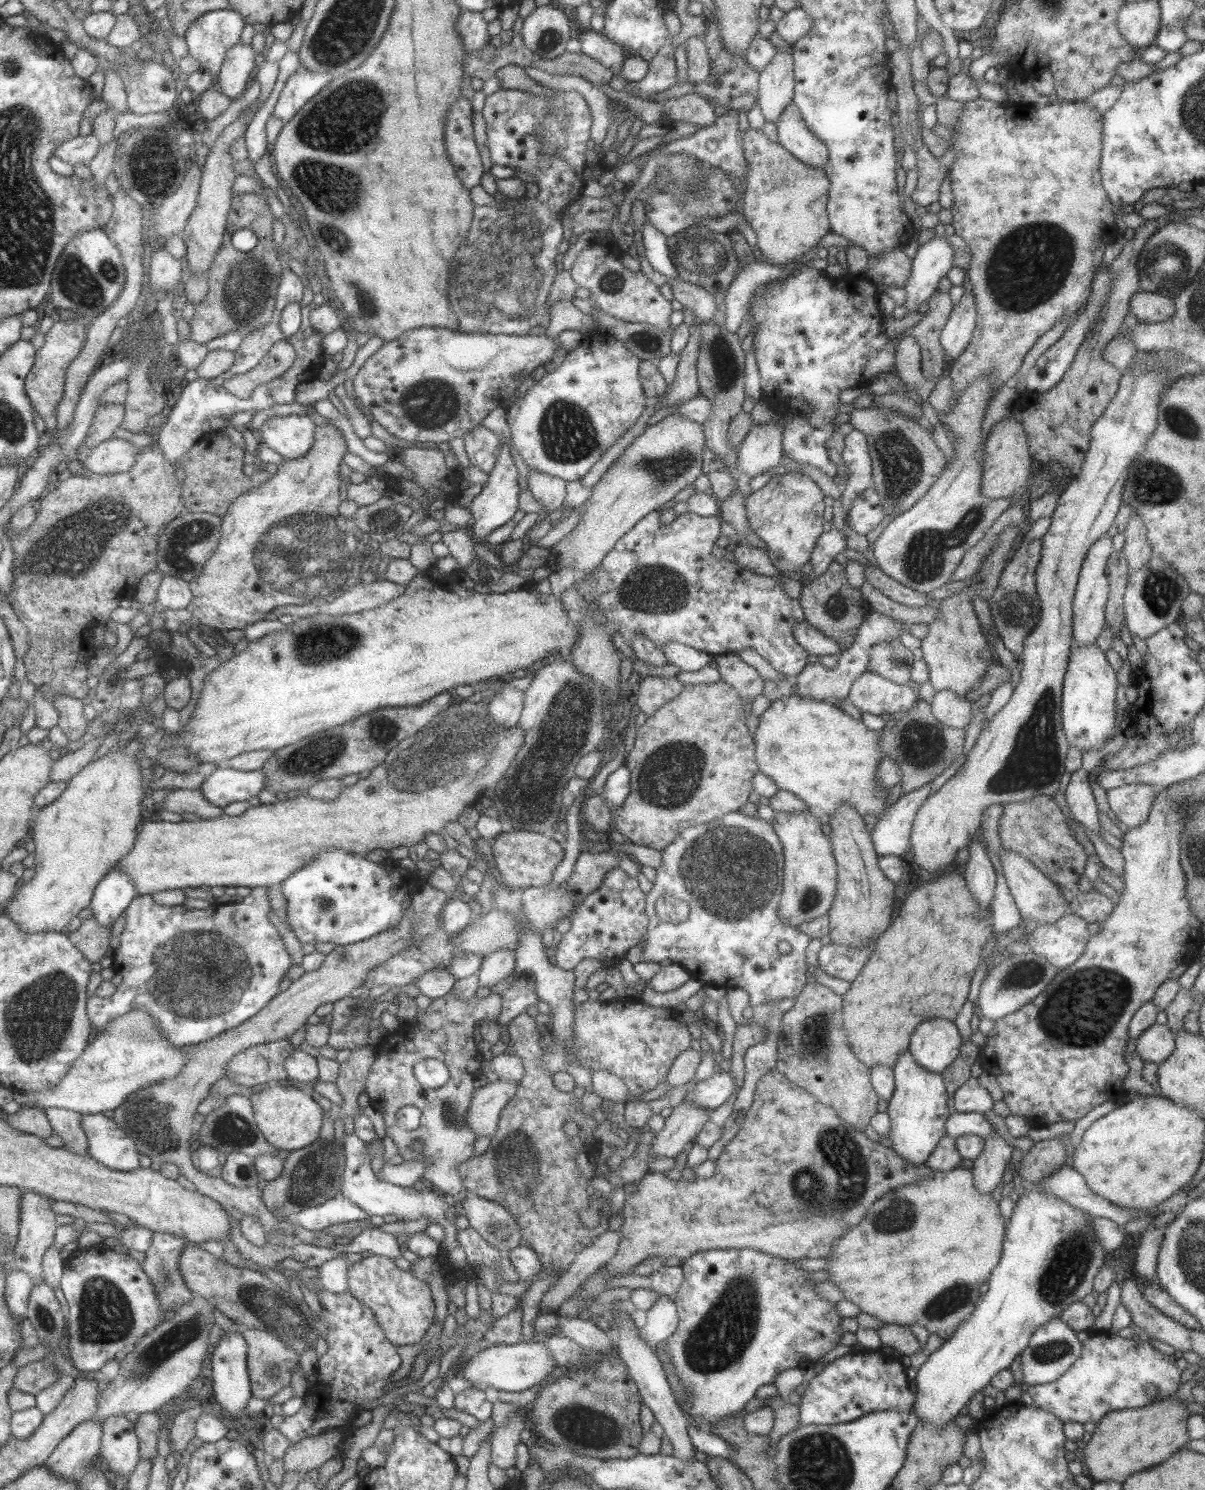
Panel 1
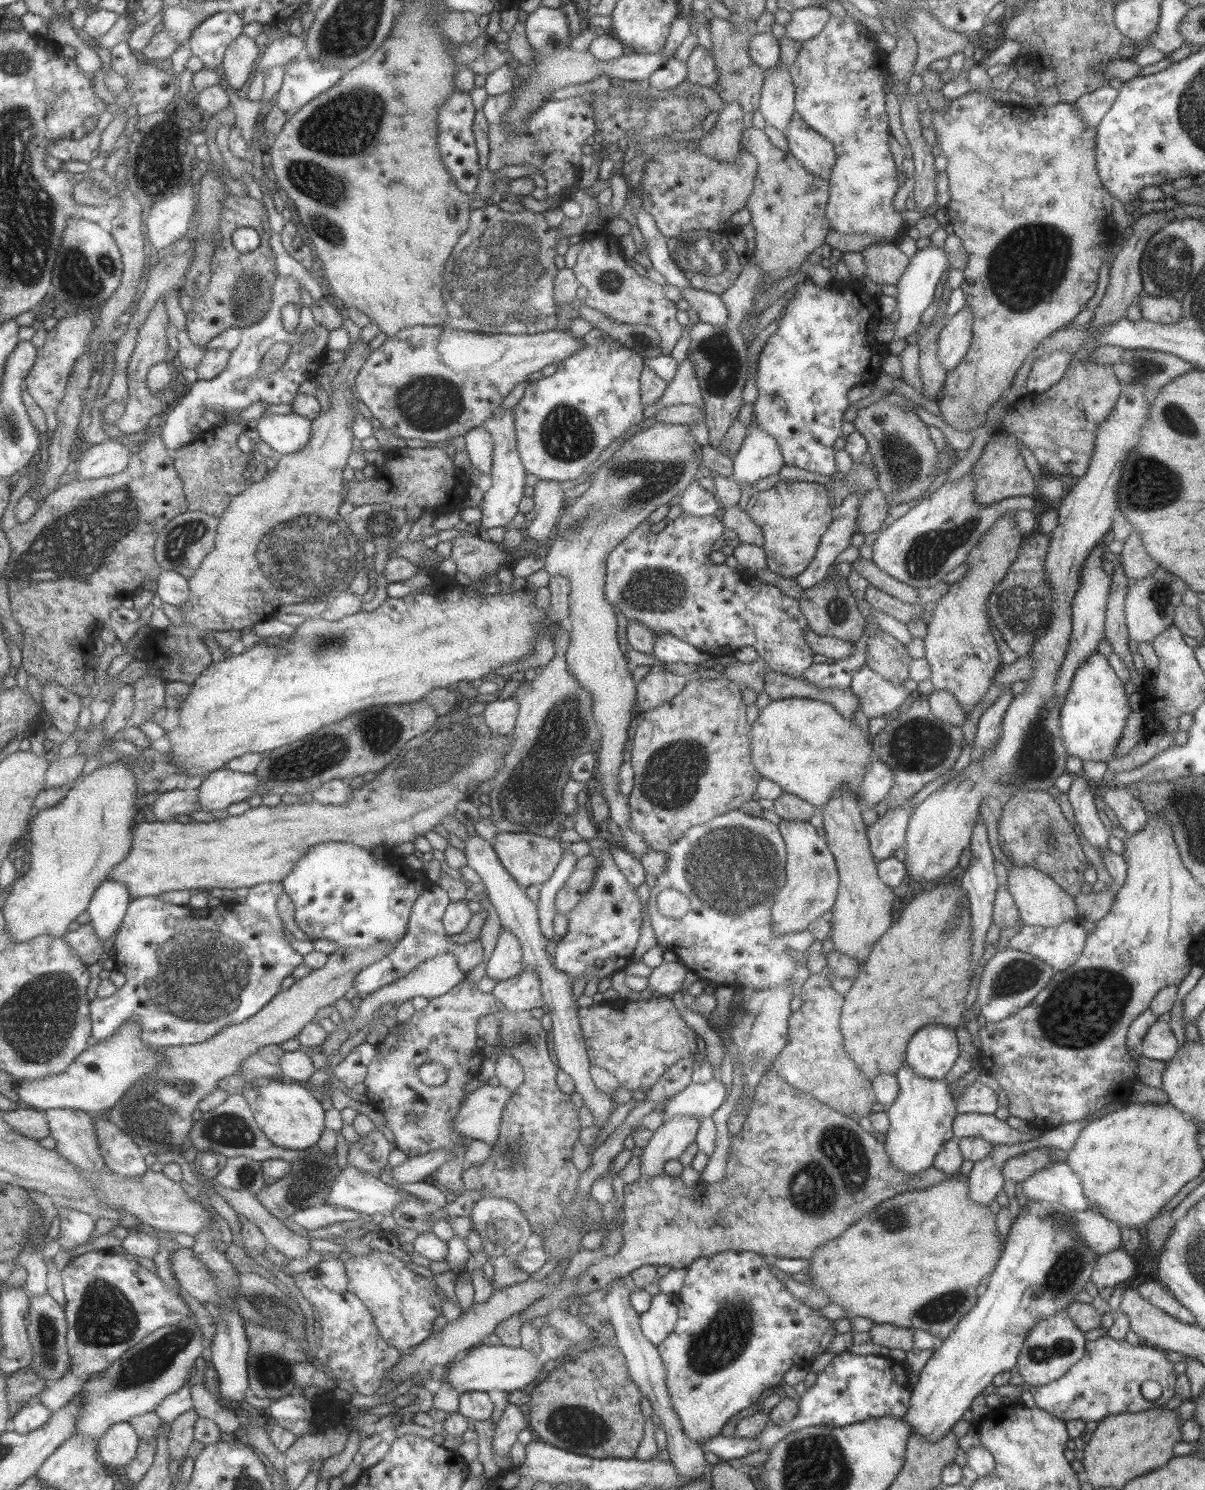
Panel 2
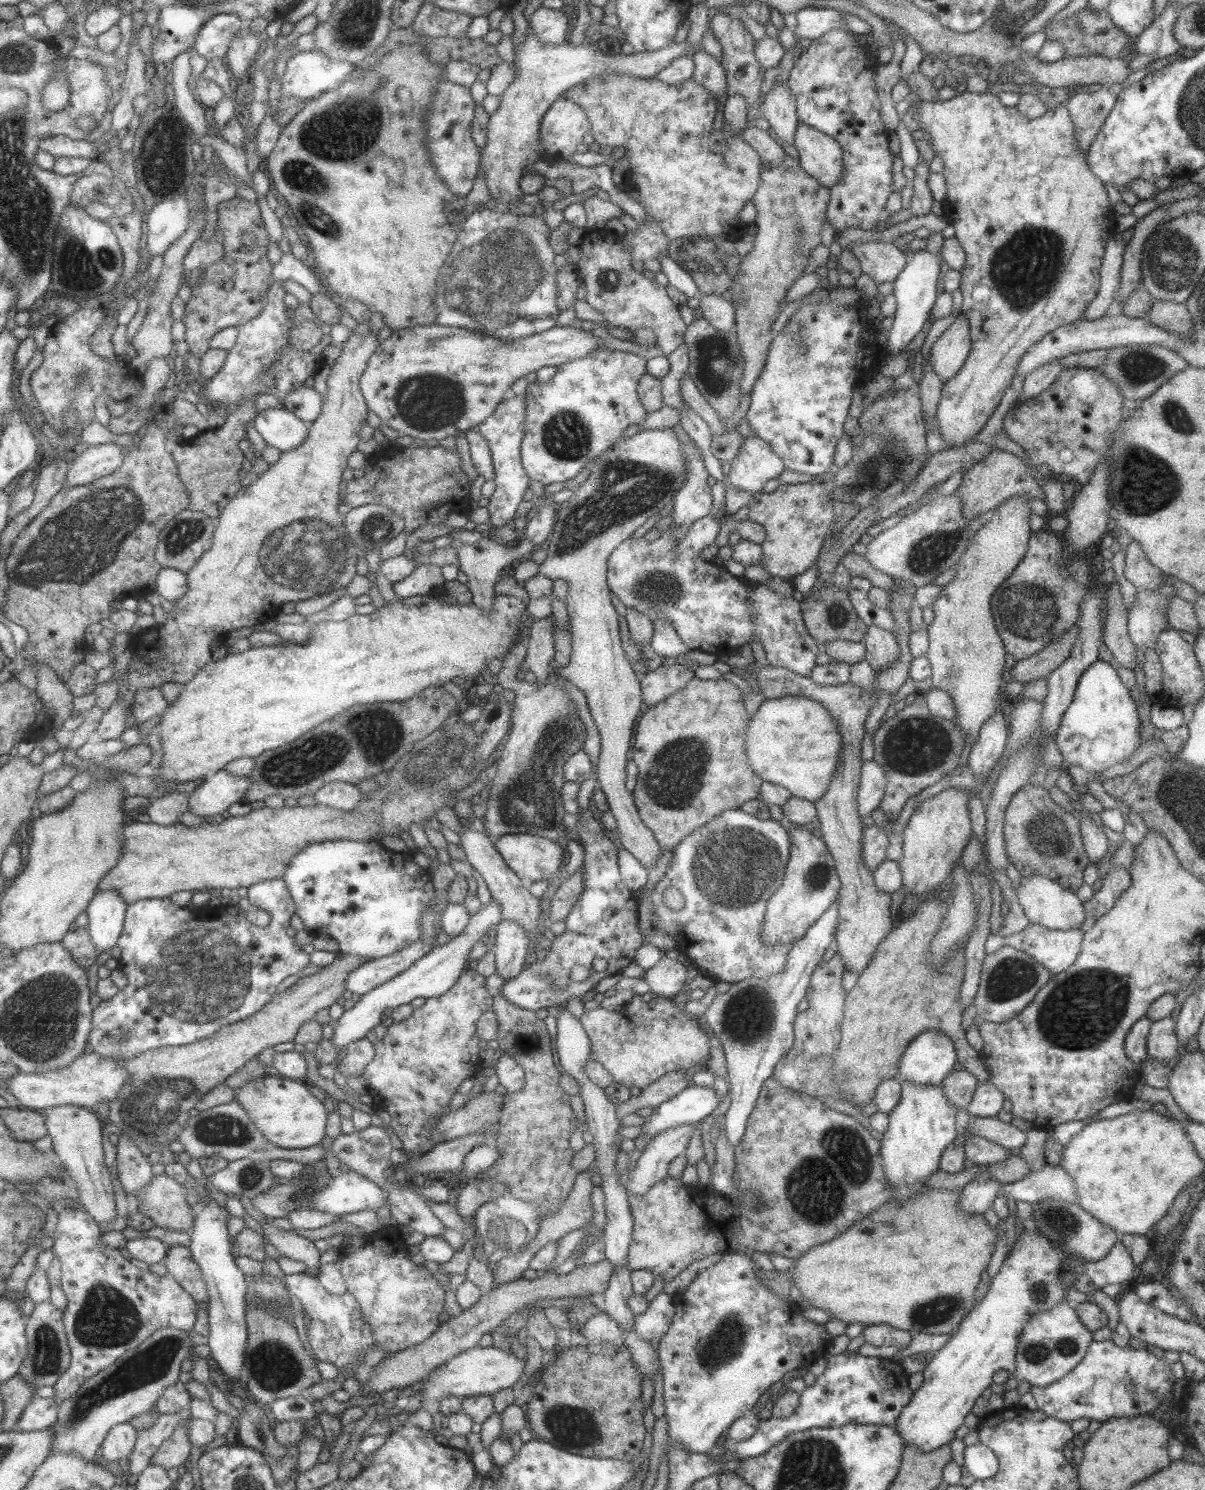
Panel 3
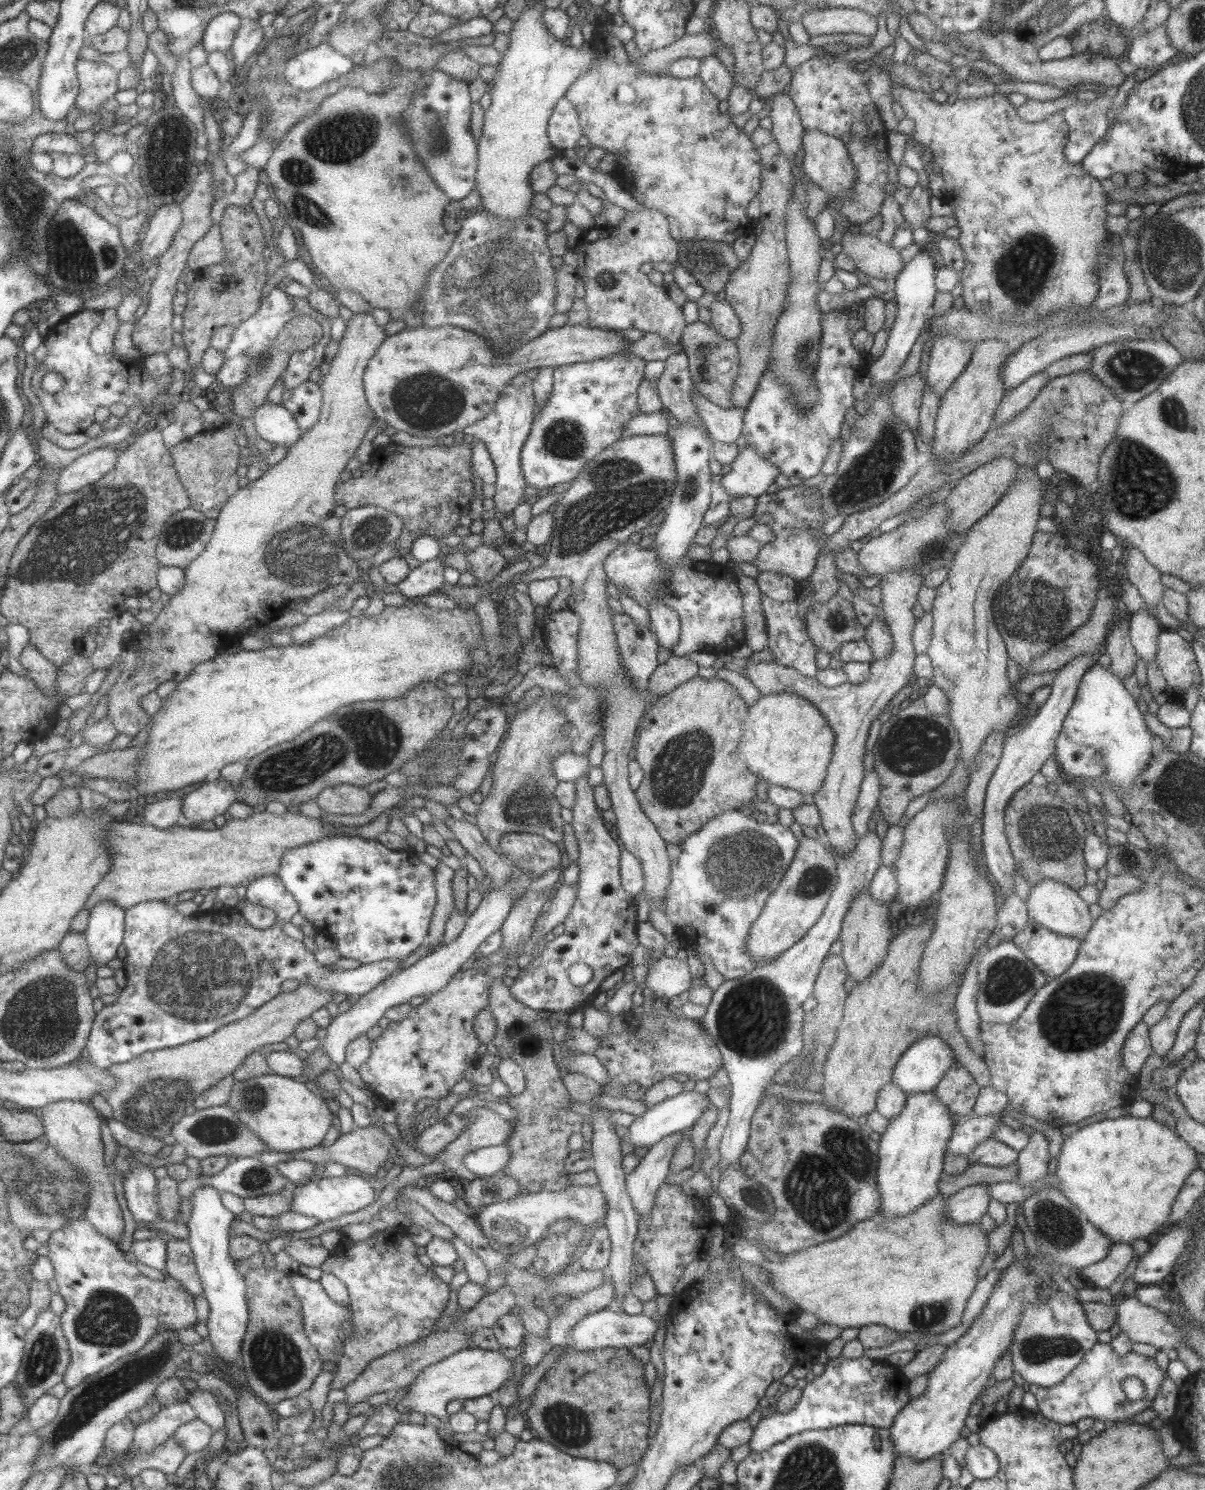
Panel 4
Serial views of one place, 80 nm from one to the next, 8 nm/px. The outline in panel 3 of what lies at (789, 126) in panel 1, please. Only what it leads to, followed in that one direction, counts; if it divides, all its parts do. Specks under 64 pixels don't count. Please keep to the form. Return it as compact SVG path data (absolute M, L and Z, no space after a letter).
M799 122L793 133L792 145L797 151L796 157L800 167L809 176L815 178L821 186L829 188L838 181L843 168L841 147L835 140L830 138L830 136L811 128L809 125Z

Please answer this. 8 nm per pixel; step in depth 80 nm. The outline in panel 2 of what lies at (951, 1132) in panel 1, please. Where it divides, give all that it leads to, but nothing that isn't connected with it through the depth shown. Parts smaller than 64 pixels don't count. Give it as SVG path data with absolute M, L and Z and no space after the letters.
M957 1113L951 1123L951 1132L956 1140L963 1137L981 1137L993 1145L1024 1143L1034 1138L1032 1131L1017 1132L992 1114Z

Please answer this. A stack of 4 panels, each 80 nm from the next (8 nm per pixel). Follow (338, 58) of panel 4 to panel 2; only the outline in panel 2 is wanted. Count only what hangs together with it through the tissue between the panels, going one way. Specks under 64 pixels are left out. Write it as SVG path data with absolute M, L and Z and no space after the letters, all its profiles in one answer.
M303 56L299 57L295 63L288 65L284 72L283 83L280 84L280 89L275 94L277 108L283 113L291 110L297 111L312 98L333 86L343 76L344 70L341 68L321 68L315 61Z

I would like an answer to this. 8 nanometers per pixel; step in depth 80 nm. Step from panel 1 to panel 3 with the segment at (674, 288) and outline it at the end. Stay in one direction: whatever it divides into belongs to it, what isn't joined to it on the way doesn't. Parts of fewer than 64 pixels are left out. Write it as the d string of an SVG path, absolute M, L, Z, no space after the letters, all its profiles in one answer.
M697 292L698 308L701 309L702 319L721 332L735 330L734 313L731 303L719 295L702 294Z

